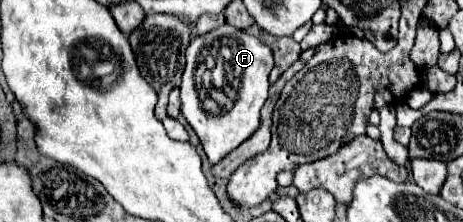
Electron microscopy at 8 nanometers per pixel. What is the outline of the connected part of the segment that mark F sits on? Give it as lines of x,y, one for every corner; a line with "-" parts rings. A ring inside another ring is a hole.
223,25
223,27
217,27
213,29
211,33
205,33
205,35
197,35
193,37
187,53
185,53
185,71
183,71
183,77
181,77
181,113
183,117
187,119
187,123
193,127
193,131
197,133
209,161
215,165
219,163
229,151
233,151
235,147
239,147
245,139
249,139
259,123
261,123
261,107
263,103
267,101
267,95
269,95
269,73
273,69
273,51
269,51
269,47
263,43
263,41
257,41
257,37
253,35
247,35
245,31
237,29
237,27
231,27
231,25
-
209,61
211,61
211,67
213,63
223,63
223,87
217,89
211,85
211,89
203,83
203,73
209,69

